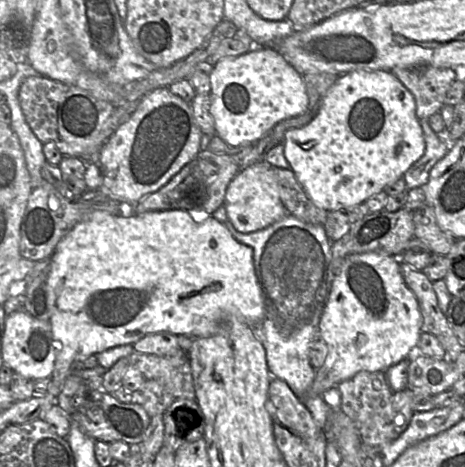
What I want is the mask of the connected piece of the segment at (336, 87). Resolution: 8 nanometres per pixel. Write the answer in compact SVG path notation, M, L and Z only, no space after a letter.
M357 70L338 76L335 83L327 91L318 114L310 124L302 128L290 129L286 132L284 151L293 172L311 200L326 211L333 211L365 203L368 198L381 192L385 186L403 177L404 173L423 156L425 152L425 138L420 120L416 115L415 98L401 81L388 70Z

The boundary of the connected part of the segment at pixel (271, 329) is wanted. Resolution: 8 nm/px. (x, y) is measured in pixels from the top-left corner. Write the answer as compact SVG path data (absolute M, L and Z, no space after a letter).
M286 214L267 228L252 233L237 231L229 219L224 226L237 241L253 249L255 272L265 305L265 317L253 327L253 330L265 349L269 371L273 377L288 384L311 412L316 424L326 432L332 407L327 404L322 395L310 393L316 369L310 363L309 350L313 341L319 338L320 320L334 279L334 274L331 272L333 242L328 238L324 226L303 222L291 214Z

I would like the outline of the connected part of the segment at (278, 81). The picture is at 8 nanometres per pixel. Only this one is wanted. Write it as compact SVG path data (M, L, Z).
M275 47L253 48L237 57L219 60L210 75L211 108L216 135L230 146L255 144L279 122L303 114L308 108L308 96L303 76L290 65Z

